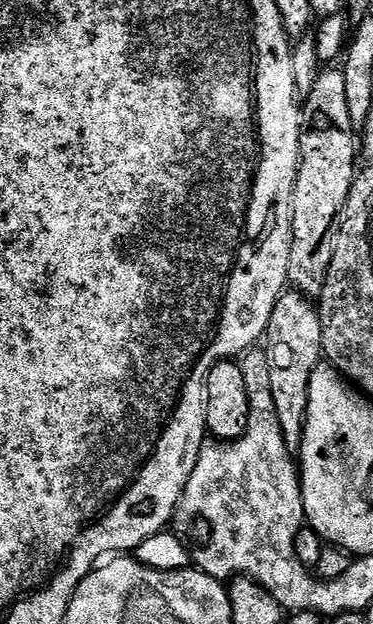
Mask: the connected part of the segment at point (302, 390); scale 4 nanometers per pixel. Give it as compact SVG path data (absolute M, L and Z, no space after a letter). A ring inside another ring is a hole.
M285 292L270 316L266 335L266 353L270 360L270 389L274 392L274 408L278 412L278 424L282 424L282 436L288 449L299 451L304 439L304 425L308 419L310 404L310 376L324 358L322 324L317 303L299 292Z

